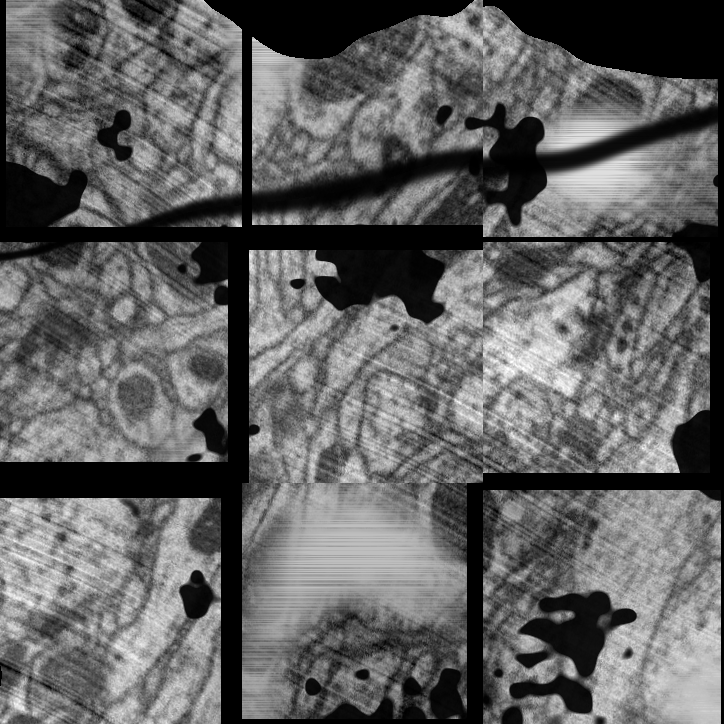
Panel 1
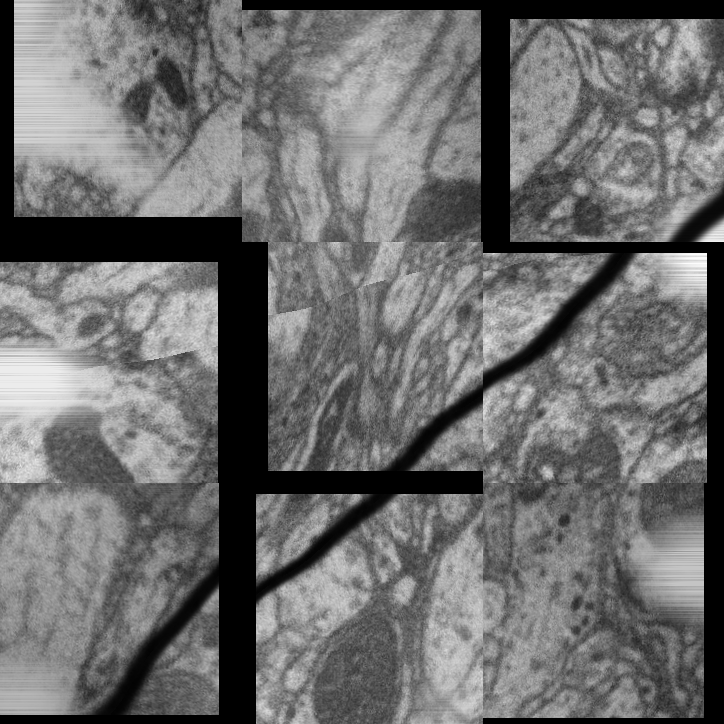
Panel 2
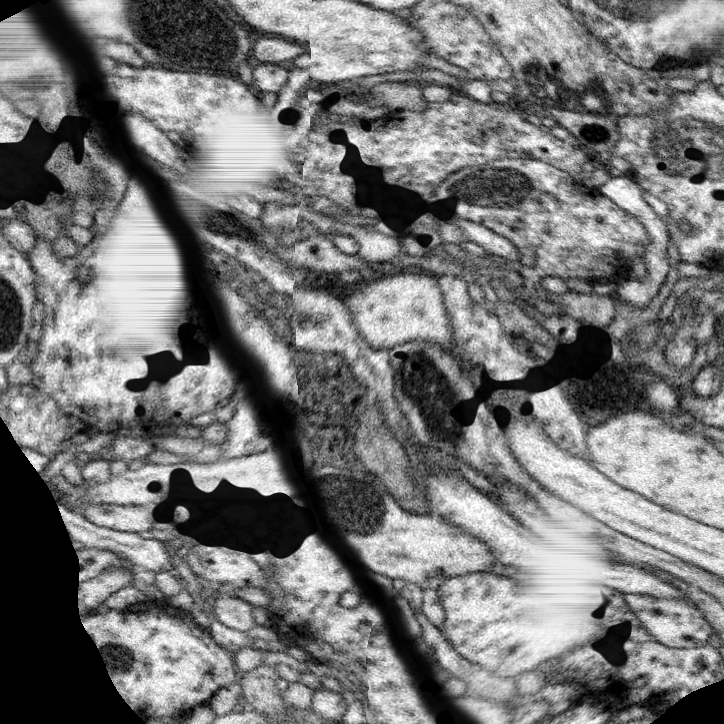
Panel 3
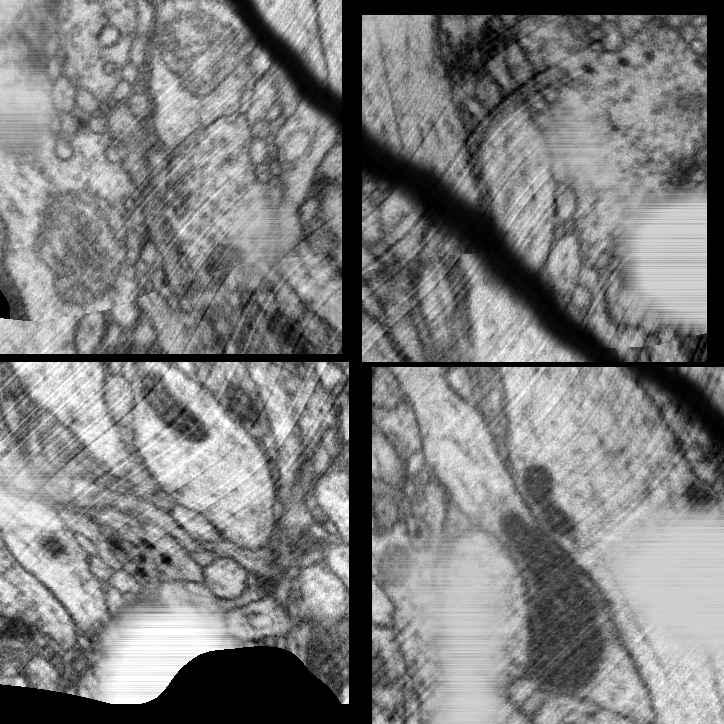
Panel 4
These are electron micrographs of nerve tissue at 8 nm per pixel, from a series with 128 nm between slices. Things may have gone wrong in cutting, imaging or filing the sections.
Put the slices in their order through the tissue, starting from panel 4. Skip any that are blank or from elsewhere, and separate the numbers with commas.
4, 2, 3, 1

